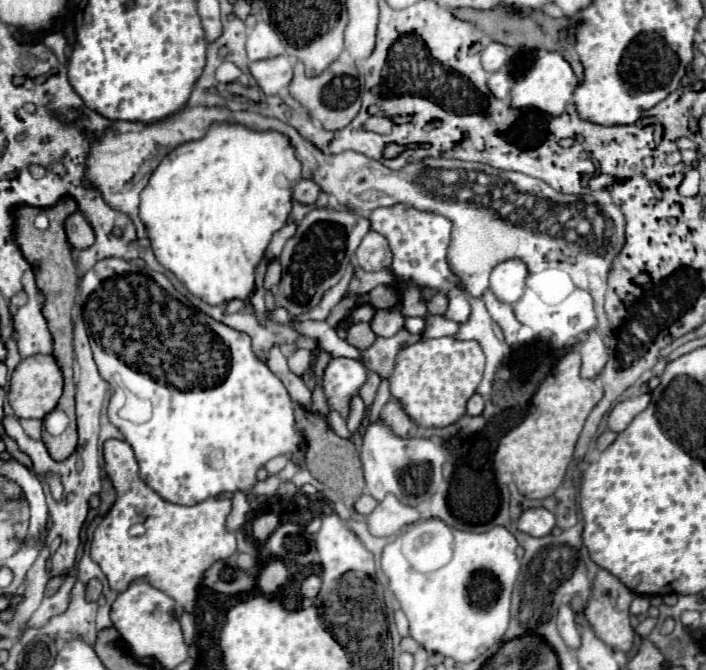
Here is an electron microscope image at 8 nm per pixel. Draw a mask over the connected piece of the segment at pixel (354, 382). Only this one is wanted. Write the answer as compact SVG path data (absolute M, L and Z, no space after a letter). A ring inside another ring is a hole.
M333 358L323 376L323 390L327 396L329 408L339 410L347 416L349 398L357 394L357 390L367 380L367 368L359 360L349 358Z

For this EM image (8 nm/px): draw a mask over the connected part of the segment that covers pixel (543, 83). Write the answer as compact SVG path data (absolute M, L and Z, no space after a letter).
M543 52L535 60L533 68L521 80L515 82L511 90L511 108L537 108L551 116L559 116L569 104L569 98L573 96L577 84L579 84L577 76L573 74L569 62L565 62L565 58L559 52Z

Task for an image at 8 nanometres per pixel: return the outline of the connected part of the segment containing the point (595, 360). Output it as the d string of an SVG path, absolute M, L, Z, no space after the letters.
M591 330L589 338L581 342L581 358L583 358L583 364L581 364L583 378L595 378L603 370L607 362L607 352L601 336L595 330Z

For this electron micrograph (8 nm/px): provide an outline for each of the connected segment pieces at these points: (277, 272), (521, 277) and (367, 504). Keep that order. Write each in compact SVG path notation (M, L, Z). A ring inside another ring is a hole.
M271 260L267 266L267 274L265 274L265 288L275 286L275 282L279 282L279 278L281 278L281 262Z
M505 260L491 272L489 288L491 292L505 304L511 304L519 300L525 292L525 280L527 280L529 268L523 260Z
M363 494L363 496L355 502L355 512L367 516L367 514L371 514L371 512L375 510L375 506L377 506L377 500L371 498L369 494Z

